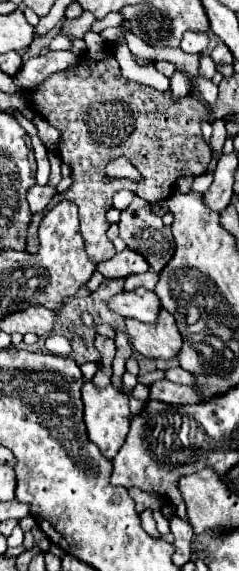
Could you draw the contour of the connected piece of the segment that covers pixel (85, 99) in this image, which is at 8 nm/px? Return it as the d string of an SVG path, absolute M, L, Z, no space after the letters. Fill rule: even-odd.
M118 38L110 44L104 60L84 58L78 66L48 76L42 86L28 92L34 110L60 130L58 154L62 162L70 166L74 180L72 186L60 194L60 200L72 200L80 208L82 238L92 262L114 256L114 246L106 238L108 222L104 214L112 208L112 196L118 190L126 188L136 192L150 204L162 202L174 192L180 174L200 176L208 170L210 162L210 150L200 132L200 122L206 120L202 104L196 98L174 102L170 92L160 92L152 86L122 78L114 54L114 46L118 44L124 44L124 40ZM118 156L130 158L130 162L142 170L140 182L130 182L127 178L114 178L110 184L104 182L104 166Z

